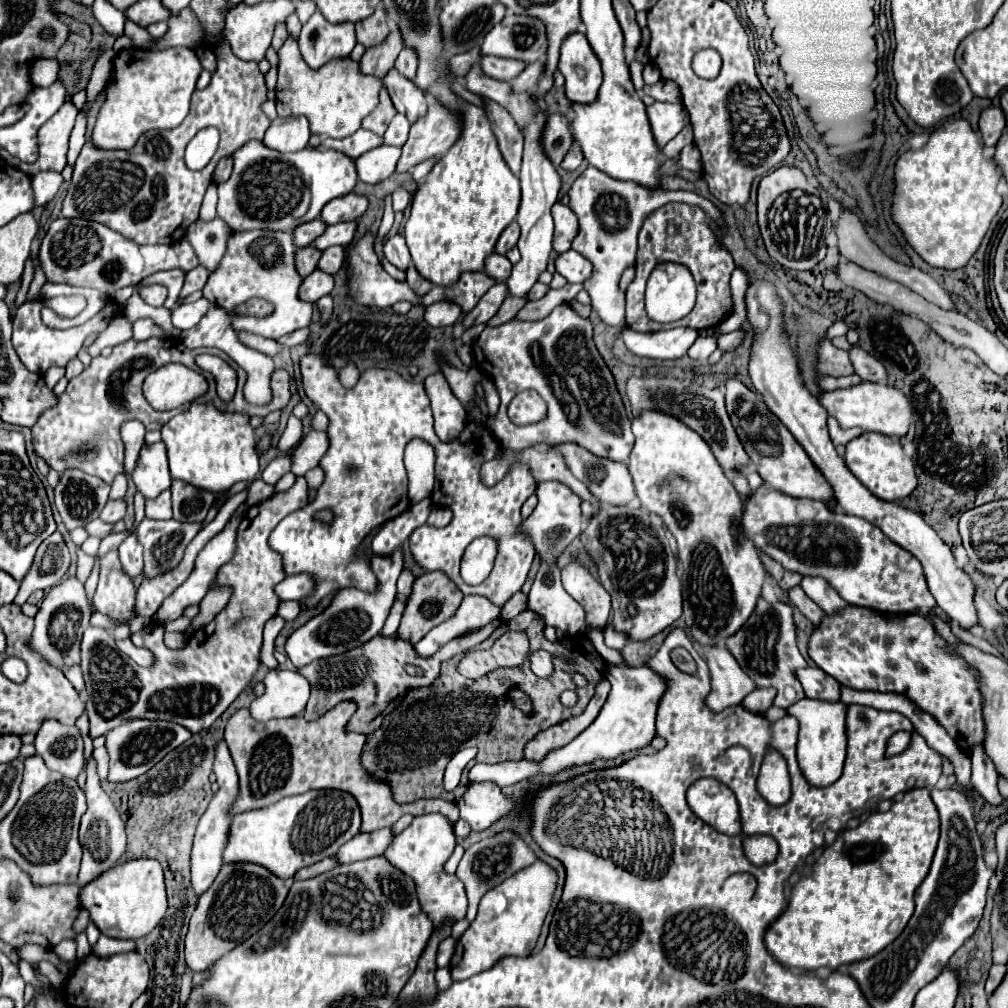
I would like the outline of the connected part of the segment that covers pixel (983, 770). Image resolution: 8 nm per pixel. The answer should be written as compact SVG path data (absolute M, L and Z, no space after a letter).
M976 745L970 753L970 759L972 759L972 787L992 805L998 805L1002 801L1002 795L998 793L998 787L996 787L996 779L998 779L998 773L996 773L996 767L992 765L992 759L986 755L986 749L984 745Z

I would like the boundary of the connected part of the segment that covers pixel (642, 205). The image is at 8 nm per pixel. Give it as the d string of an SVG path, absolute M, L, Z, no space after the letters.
M588 167L570 187L570 209L578 215L580 231L572 241L572 249L584 255L592 263L592 275L584 281L584 289L592 299L592 309L600 315L600 319L610 325L624 329L624 293L618 289L618 281L628 267L636 263L636 249L638 249L638 233L644 219L656 211L658 207L670 201L684 201L690 205L698 205L704 213L724 231L726 221L724 213L708 199L692 193L692 191L666 191L666 189L648 189L644 185L632 181L618 181L608 177L596 167Z

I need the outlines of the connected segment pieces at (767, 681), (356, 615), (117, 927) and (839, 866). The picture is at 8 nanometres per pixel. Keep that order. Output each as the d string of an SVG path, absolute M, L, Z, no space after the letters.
M760 599L756 605L756 611L748 619L748 623L736 635L728 637L726 649L736 657L742 671L748 677L752 677L752 681L756 683L758 689L762 689L762 687L776 689L776 697L774 697L772 705L788 709L792 703L804 699L804 689L802 689L800 681L796 679L794 671L798 667L806 667L806 661L800 655L798 645L796 645L796 627L794 627L790 605L786 605L786 603L768 605L764 599Z
M398 547L392 555L372 555L370 567L374 575L380 581L380 589L376 593L364 593L358 589L340 589L332 597L330 605L310 621L306 621L302 627L298 627L286 641L286 655L294 663L296 669L330 655L346 653L348 649L354 649L356 645L362 645L364 641L378 635L384 627L384 621L390 613L390 607L396 599L396 579L400 577L404 569L404 551Z
M134 859L116 865L80 891L80 903L90 911L92 923L100 933L116 939L146 937L164 919L168 909L162 867L154 859Z
M910 789L904 793L904 799L894 803L888 811L876 811L856 829L846 829L832 845L824 849L820 859L816 859L812 865L812 875L804 877L792 889L788 909L766 931L768 951L786 967L812 971L820 967L836 969L880 953L904 931L914 913L914 893L930 871L938 833L938 811L928 789Z

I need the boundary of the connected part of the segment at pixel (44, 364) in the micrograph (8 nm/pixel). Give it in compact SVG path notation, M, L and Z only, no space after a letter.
M44 300L30 301L30 303L24 303L22 307L18 307L16 317L14 317L14 333L12 333L12 343L14 343L14 349L16 349L18 357L22 359L22 363L30 371L38 371L38 373L44 373L52 365L66 365L72 357L76 357L76 353L82 349L84 341L90 335L102 333L110 325L112 319L122 315L122 309L116 303L106 301L106 305L100 309L100 313L94 315L90 321L86 321L86 325L78 325L74 329L68 329L68 331L56 331L56 329L44 327L41 320L41 309L44 306L42 301Z

